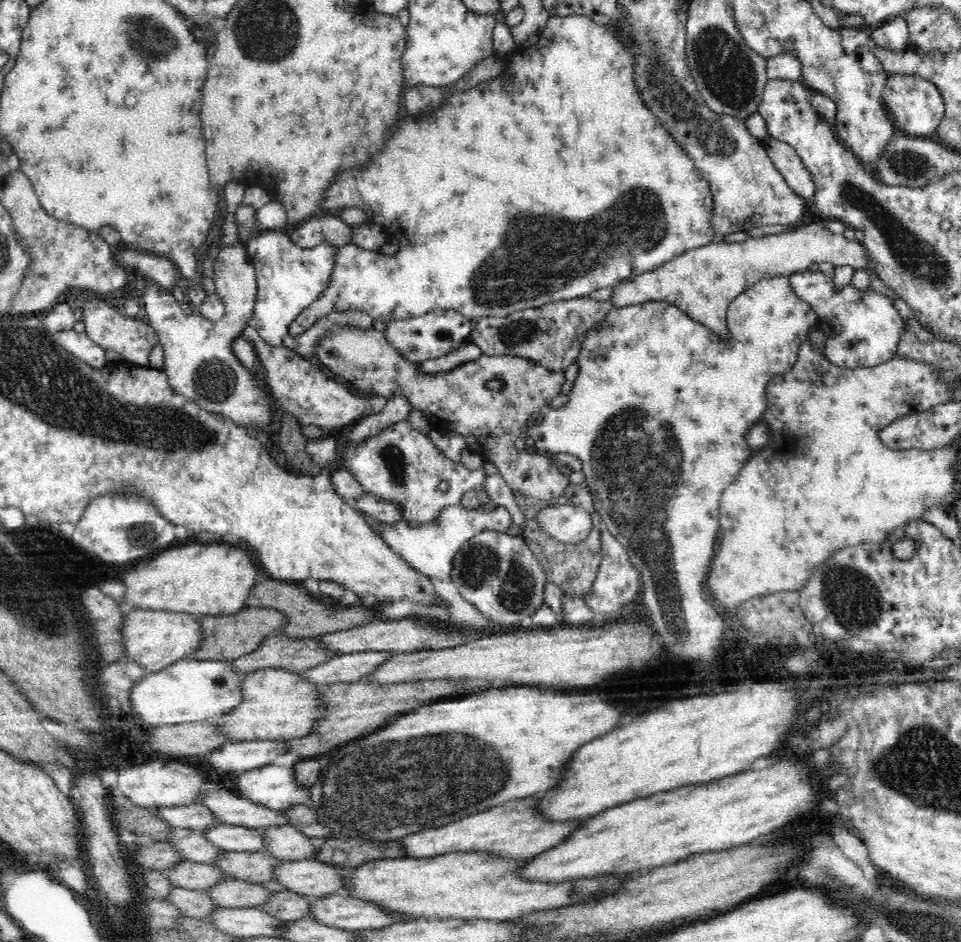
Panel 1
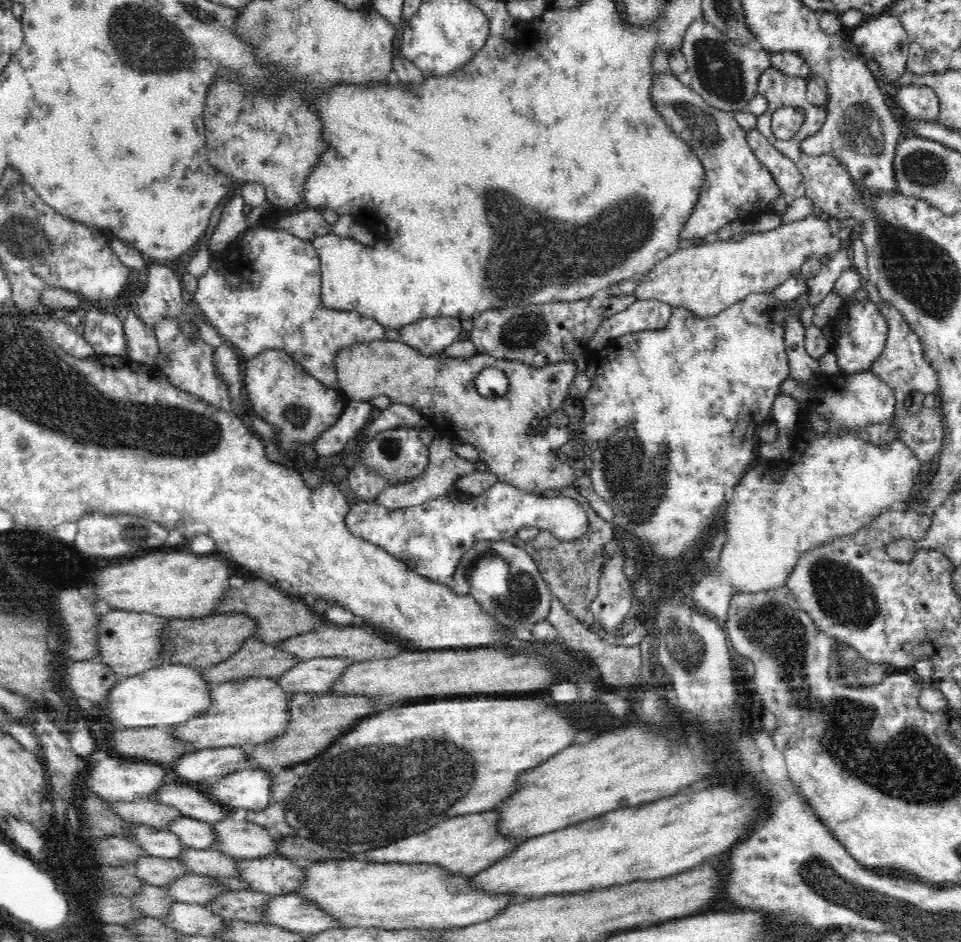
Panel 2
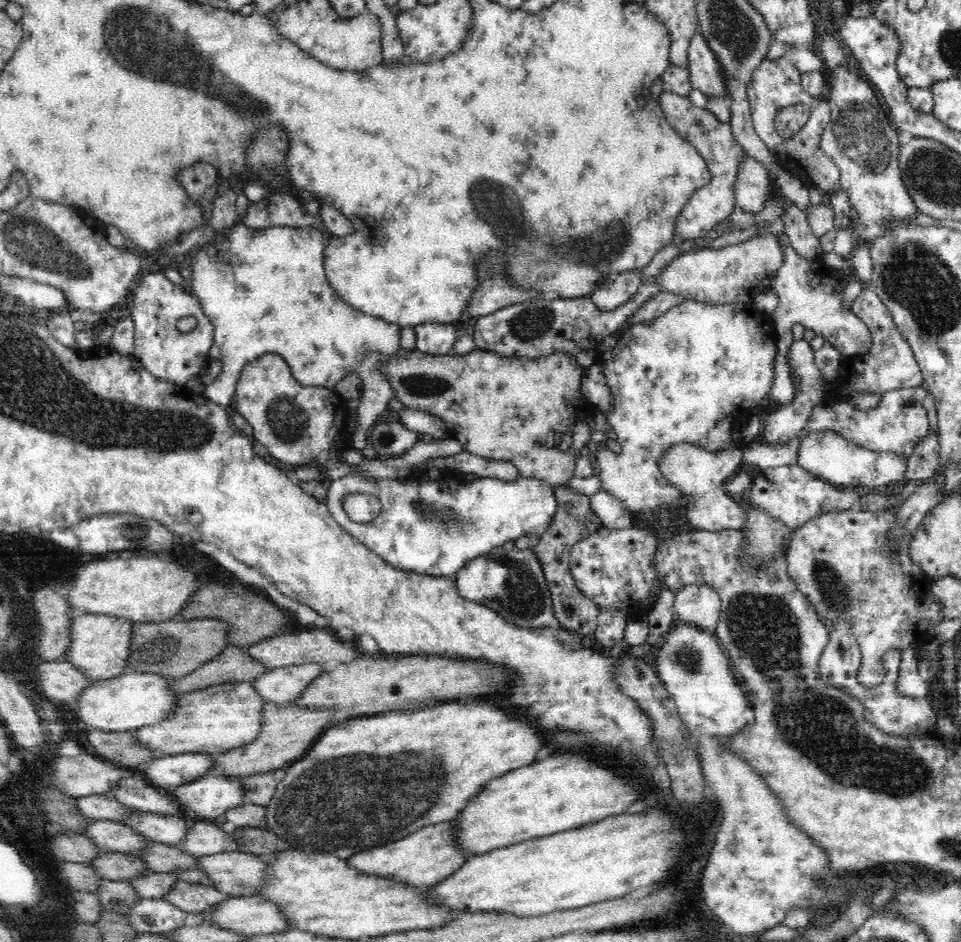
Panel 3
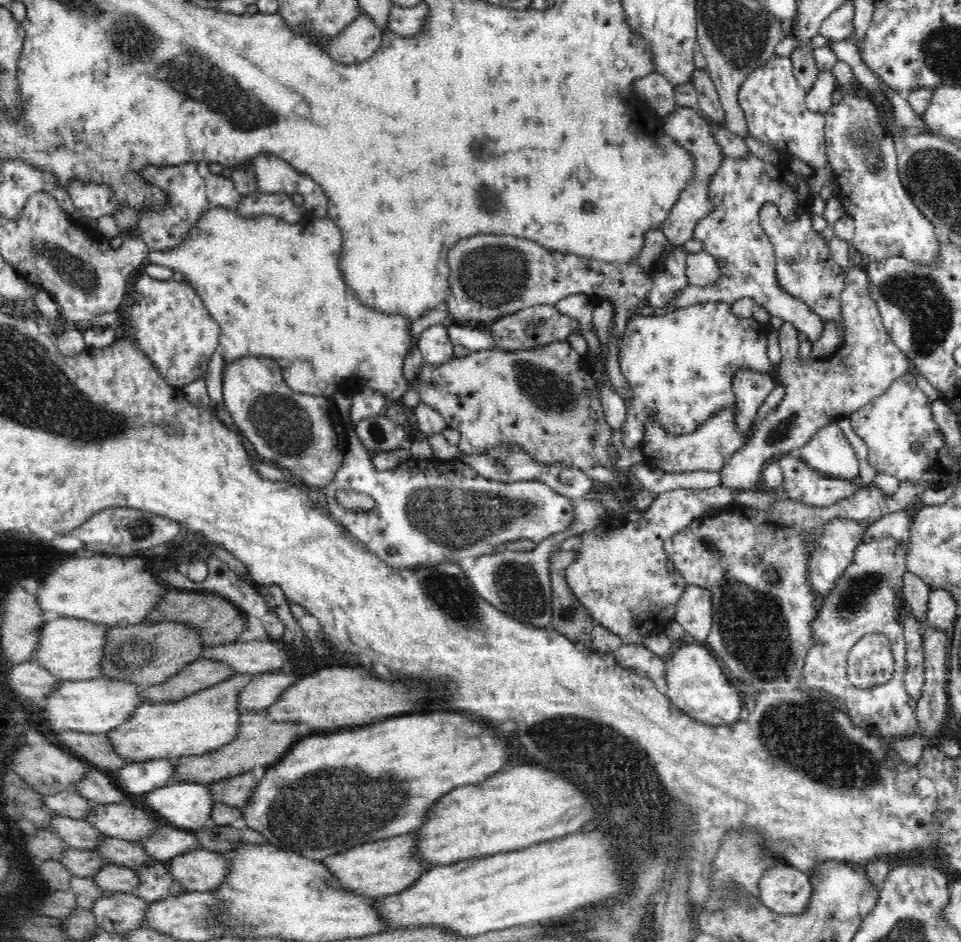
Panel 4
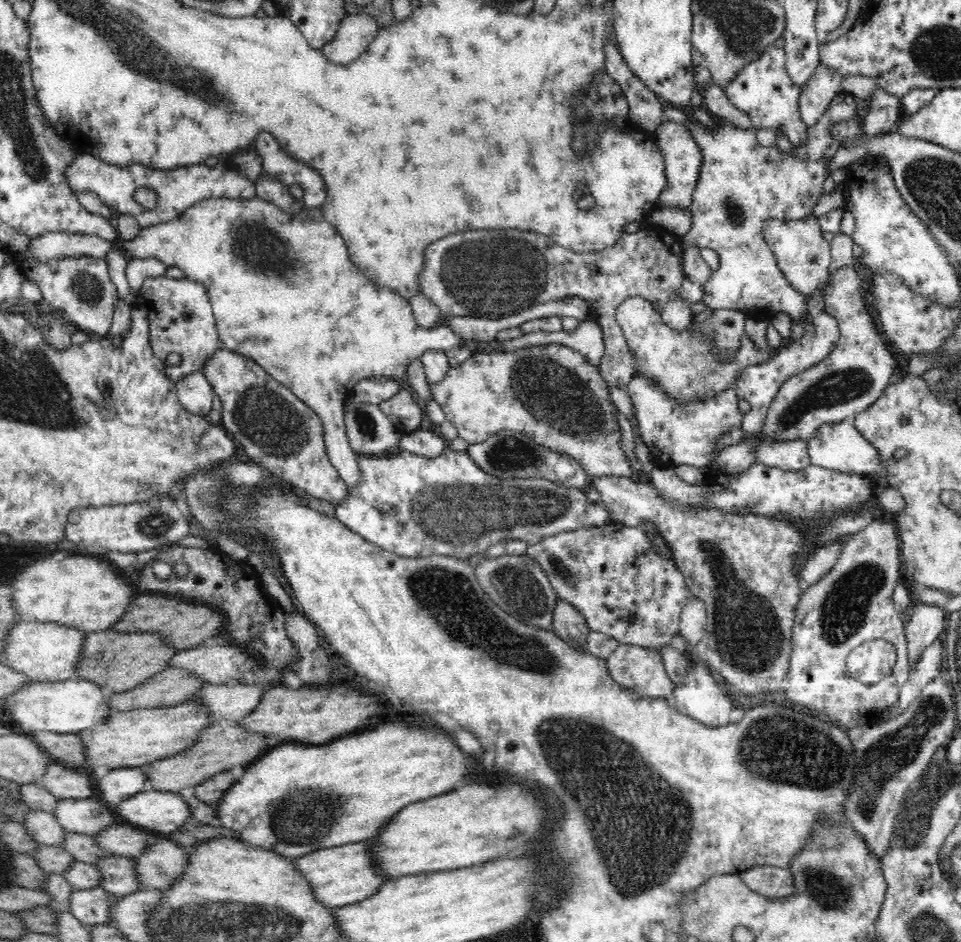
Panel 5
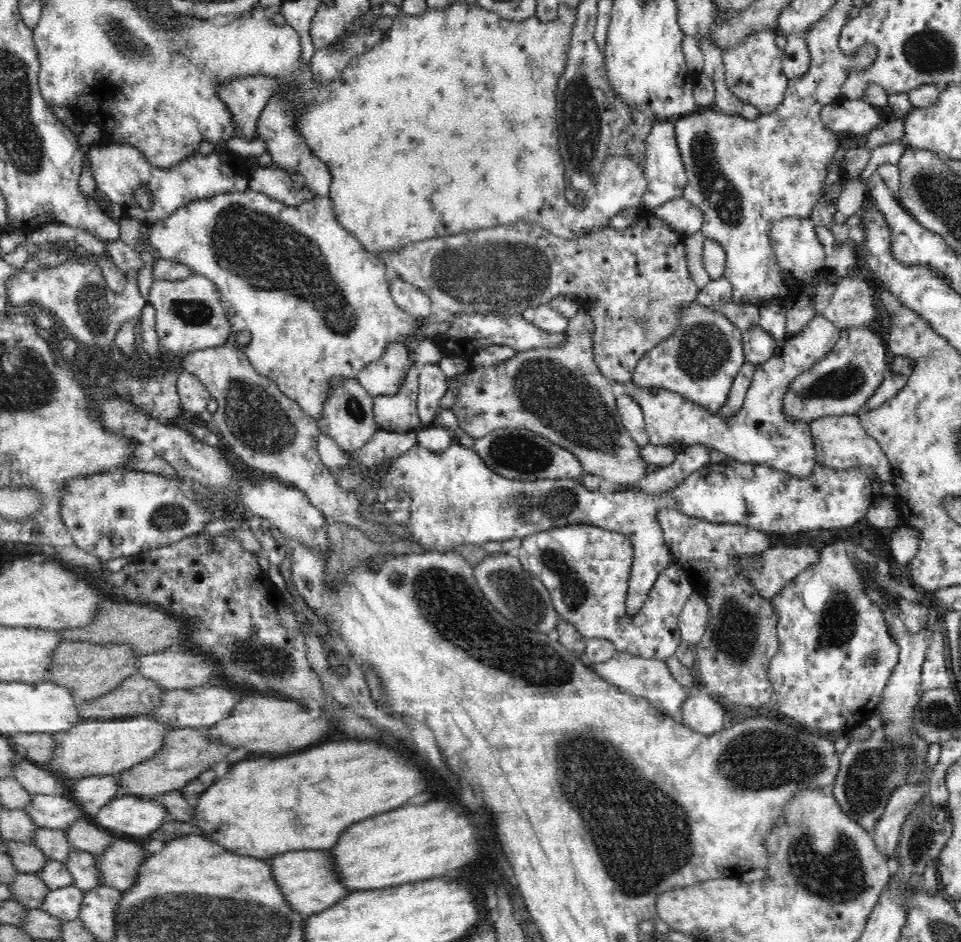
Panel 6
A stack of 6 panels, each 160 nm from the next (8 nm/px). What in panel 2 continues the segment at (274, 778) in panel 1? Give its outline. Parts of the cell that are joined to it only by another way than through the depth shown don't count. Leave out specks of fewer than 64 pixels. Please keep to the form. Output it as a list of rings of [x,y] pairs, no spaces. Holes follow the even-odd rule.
[[[261,768],[242,770],[216,778],[203,785],[206,793],[218,804],[232,810],[238,808],[262,810],[272,804],[271,776]]]

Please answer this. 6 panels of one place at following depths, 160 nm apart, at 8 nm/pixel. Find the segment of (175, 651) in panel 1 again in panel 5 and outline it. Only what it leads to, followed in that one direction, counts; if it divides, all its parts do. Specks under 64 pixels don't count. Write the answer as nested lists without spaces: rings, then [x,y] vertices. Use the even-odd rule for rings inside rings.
[[[22,619],[9,630],[5,638],[4,663],[32,681],[58,682],[75,679],[75,668],[82,656],[84,637],[85,633],[76,627]]]

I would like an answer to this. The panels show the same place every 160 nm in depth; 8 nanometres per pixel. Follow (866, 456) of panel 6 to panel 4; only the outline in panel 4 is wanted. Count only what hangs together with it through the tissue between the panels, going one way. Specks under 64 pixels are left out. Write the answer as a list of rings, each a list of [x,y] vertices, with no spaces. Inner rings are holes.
[[[835,424],[824,426],[798,451],[806,465],[824,476],[846,481],[858,478],[856,453]]]

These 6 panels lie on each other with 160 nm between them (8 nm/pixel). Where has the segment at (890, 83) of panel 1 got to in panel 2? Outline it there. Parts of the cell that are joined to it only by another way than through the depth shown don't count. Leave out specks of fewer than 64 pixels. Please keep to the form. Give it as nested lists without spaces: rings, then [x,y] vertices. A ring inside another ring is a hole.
[[[900,85],[894,94],[893,106],[901,115],[918,121],[936,121],[940,112],[940,101],[933,88],[924,85]]]

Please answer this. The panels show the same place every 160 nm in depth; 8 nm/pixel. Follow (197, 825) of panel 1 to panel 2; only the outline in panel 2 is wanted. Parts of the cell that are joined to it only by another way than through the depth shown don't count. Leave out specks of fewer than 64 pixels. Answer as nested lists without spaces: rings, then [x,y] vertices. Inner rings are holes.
[[[151,799],[110,802],[109,805],[113,813],[120,818],[132,823],[153,826],[154,828],[166,829],[170,821],[184,817],[177,808],[154,802]]]

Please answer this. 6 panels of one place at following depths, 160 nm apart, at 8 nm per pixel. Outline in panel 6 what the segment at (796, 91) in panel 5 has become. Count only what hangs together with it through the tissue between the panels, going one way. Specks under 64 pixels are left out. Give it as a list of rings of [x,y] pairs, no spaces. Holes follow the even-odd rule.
[[[770,30],[750,33],[747,39],[728,47],[723,52],[725,81],[728,88],[743,103],[752,104],[760,109],[761,114],[773,113],[781,105],[790,81],[781,65],[783,51],[775,43],[778,33]]]

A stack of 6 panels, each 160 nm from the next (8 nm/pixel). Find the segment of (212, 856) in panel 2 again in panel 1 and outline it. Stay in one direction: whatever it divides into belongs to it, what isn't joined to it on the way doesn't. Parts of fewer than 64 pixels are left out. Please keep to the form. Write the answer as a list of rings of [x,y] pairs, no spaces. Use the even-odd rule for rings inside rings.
[[[227,852],[214,860],[214,866],[220,867],[224,875],[231,879],[248,883],[262,884],[274,880],[274,870],[280,861],[270,853],[262,852]]]

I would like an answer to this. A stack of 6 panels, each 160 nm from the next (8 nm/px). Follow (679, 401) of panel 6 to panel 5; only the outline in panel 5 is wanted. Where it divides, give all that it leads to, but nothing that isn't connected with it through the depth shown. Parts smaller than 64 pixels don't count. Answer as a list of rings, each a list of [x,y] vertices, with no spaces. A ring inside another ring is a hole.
[[[825,310],[818,313],[806,325],[805,333],[798,340],[790,340],[784,346],[771,354],[772,358],[768,362],[762,362],[754,366],[748,366],[735,381],[735,392],[740,400],[749,403],[749,410],[743,416],[742,431],[744,431],[743,441],[751,440],[761,434],[764,419],[766,419],[770,406],[776,399],[776,394],[792,376],[801,371],[808,370],[818,362],[824,361],[828,355],[836,348],[840,336],[837,318],[828,314]],[[760,439],[755,446],[755,459],[785,471],[801,471],[810,466],[808,443],[804,439],[776,441]]]

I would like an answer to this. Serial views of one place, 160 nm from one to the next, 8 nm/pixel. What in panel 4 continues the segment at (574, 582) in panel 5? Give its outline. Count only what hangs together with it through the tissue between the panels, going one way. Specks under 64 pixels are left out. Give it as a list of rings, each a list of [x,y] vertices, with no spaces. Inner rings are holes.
[[[720,484],[718,486],[707,488],[707,489],[687,489],[679,488],[678,490],[672,490],[670,492],[662,492],[658,494],[653,504],[648,507],[643,513],[643,519],[638,522],[633,522],[626,520],[625,517],[612,516],[603,520],[596,528],[592,530],[583,532],[581,535],[571,536],[570,538],[564,540],[563,543],[560,543],[558,547],[554,548],[557,550],[575,550],[578,557],[577,559],[566,569],[566,580],[568,586],[573,590],[573,593],[577,596],[577,599],[589,610],[594,624],[599,624],[604,626],[610,632],[618,634],[618,637],[622,639],[623,644],[633,644],[633,643],[642,643],[645,636],[648,636],[651,633],[658,633],[664,631],[664,628],[670,624],[670,622],[675,620],[676,616],[676,602],[680,600],[680,596],[684,594],[684,588],[688,584],[684,580],[684,577],[678,571],[668,570],[668,555],[664,550],[664,543],[668,537],[674,536],[677,532],[680,532],[682,529],[686,529],[689,525],[694,522],[696,518],[699,518],[712,507],[724,507],[730,506],[733,503],[734,490],[726,488],[724,485]]]

